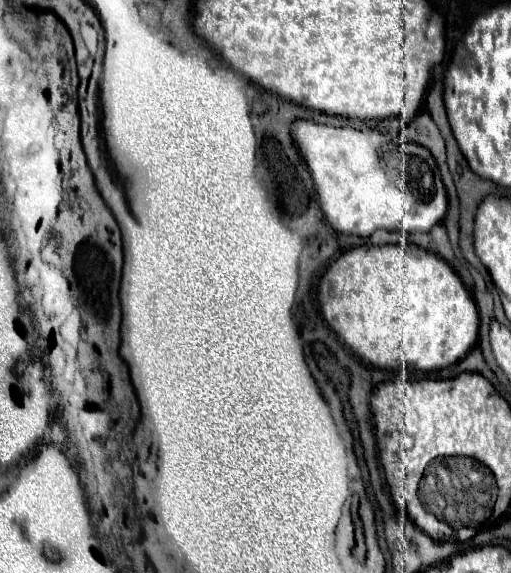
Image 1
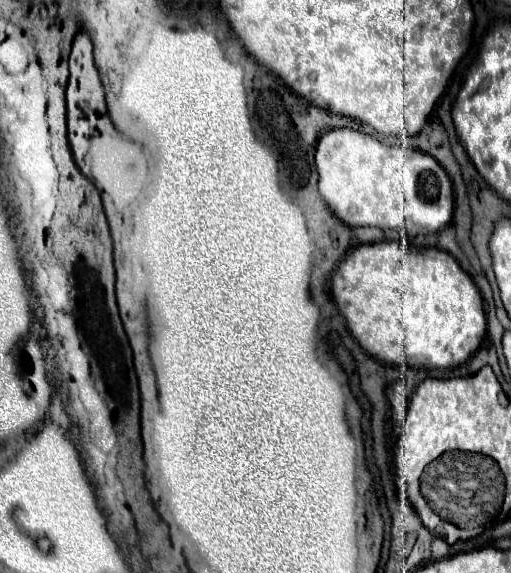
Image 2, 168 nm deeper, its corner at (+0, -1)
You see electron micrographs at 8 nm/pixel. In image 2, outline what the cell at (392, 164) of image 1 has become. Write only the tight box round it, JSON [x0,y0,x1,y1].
[316,128,454,234]

